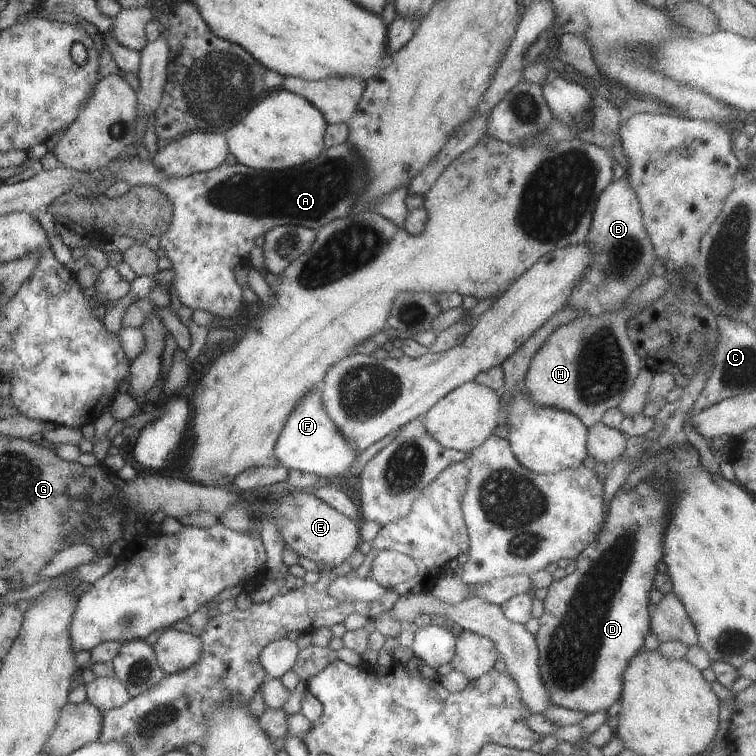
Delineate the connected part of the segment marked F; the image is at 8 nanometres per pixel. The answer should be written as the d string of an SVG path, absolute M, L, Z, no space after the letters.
M320 387L311 389L298 400L298 403L295 403L294 409L291 409L283 422L272 450L279 465L327 478L343 476L345 468L359 453L359 450L351 447L339 434L338 428L326 415L320 397Z

